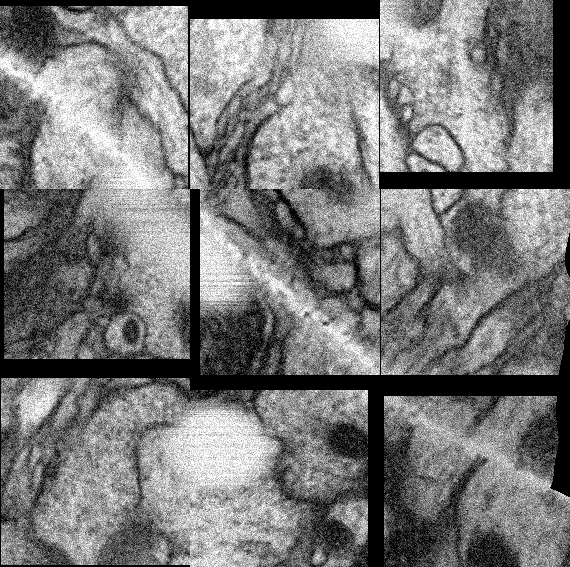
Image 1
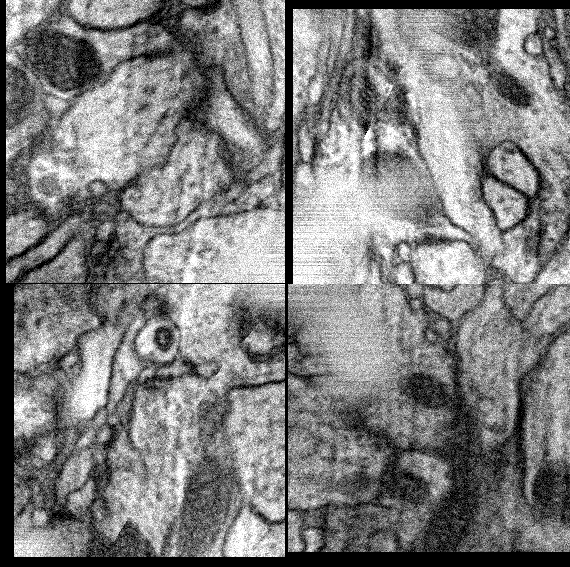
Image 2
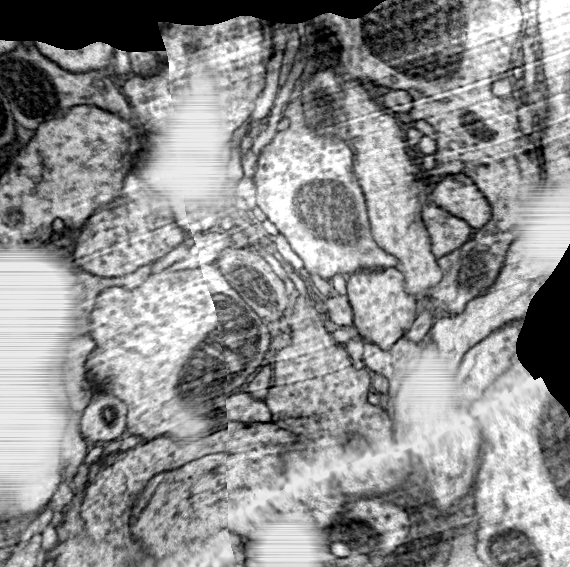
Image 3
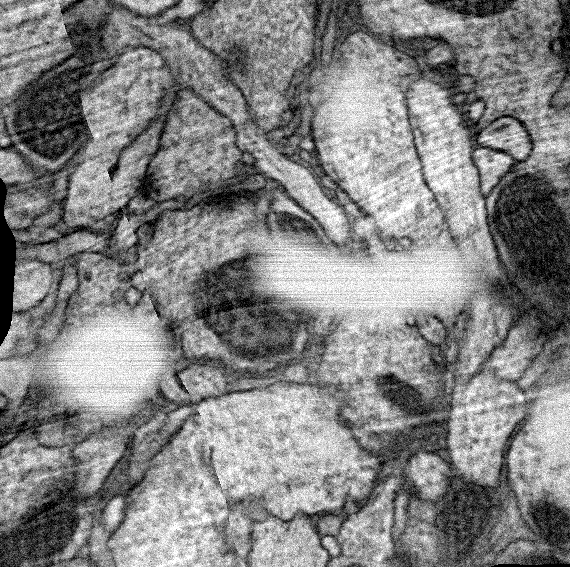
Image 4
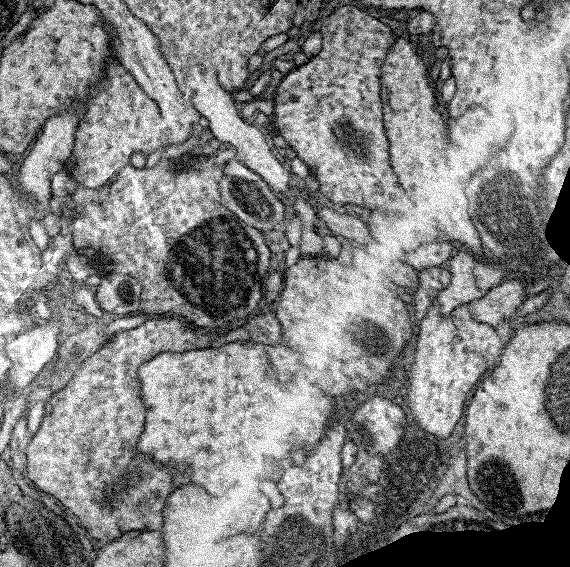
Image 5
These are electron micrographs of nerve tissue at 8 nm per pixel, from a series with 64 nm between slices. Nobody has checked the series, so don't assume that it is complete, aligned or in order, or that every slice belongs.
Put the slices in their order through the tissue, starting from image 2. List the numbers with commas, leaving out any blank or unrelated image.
2, 3, 1, 5, 4

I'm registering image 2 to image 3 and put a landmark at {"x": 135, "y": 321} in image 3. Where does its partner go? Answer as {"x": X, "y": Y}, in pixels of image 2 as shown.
{"x": 182, "y": 263}

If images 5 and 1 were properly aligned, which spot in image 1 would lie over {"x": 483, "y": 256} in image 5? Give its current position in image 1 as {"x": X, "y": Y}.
{"x": 463, "y": 289}

